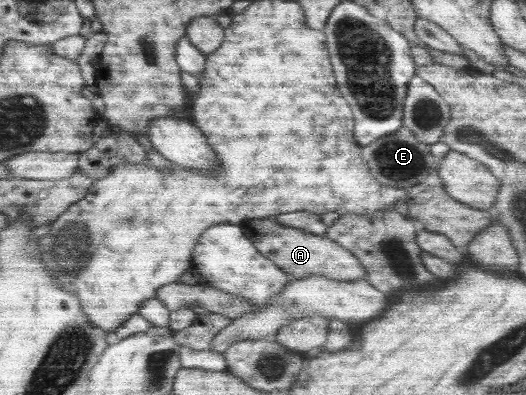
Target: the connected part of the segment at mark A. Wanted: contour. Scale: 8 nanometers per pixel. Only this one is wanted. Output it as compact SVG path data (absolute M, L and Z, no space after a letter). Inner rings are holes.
M269 218L243 221L241 228L256 250L282 268L292 280L309 278L311 275L325 276L329 280L339 280L339 282L367 280L359 259L325 236L309 234L297 228L285 228Z

